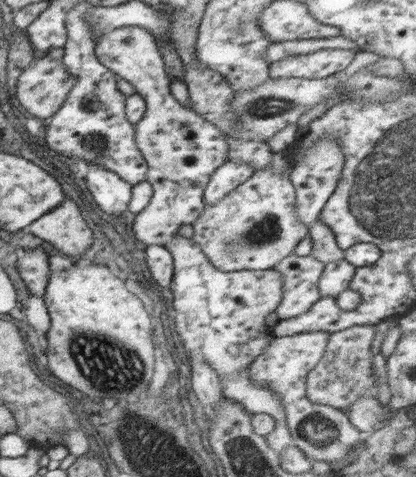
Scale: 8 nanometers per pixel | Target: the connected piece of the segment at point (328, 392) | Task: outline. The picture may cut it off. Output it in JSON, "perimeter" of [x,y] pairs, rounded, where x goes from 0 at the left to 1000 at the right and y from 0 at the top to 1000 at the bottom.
{"perimeter":[[[851,681],[793,700],[779,759],[760,765],[740,782],[736,799],[740,841],[832,864],[856,839],[909,836],[909,801],[894,767],[897,742],[889,738],[899,700],[904,700],[899,681]]]}

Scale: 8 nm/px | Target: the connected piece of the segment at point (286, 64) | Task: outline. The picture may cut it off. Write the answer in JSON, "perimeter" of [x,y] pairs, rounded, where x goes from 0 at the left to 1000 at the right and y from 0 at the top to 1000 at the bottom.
{"perimeter":[[[769,103],[740,113],[685,117],[649,134],[654,166],[712,161],[776,166],[834,145],[851,128],[851,103]]]}

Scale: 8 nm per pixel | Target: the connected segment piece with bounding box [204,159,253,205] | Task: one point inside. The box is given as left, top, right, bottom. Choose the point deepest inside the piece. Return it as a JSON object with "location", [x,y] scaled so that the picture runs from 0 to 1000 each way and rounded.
{"location":[546,371]}

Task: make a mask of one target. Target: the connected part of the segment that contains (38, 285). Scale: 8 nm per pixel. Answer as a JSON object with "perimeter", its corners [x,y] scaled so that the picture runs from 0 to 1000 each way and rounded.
{"perimeter":[[[96,516],[58,522],[58,532],[43,541],[41,564],[72,616],[106,621],[123,574],[111,524]]]}

